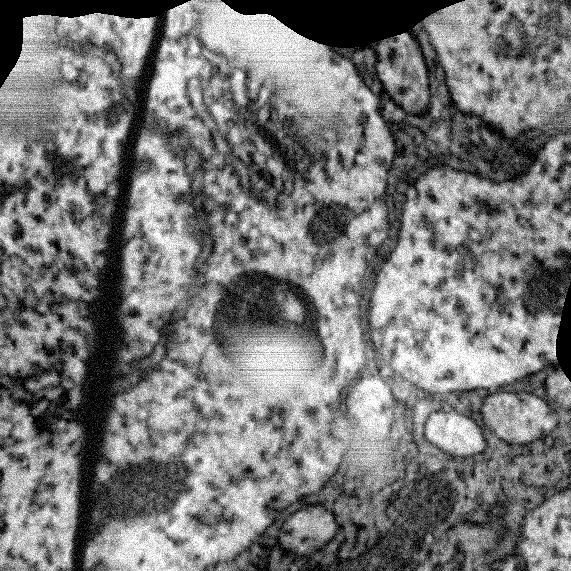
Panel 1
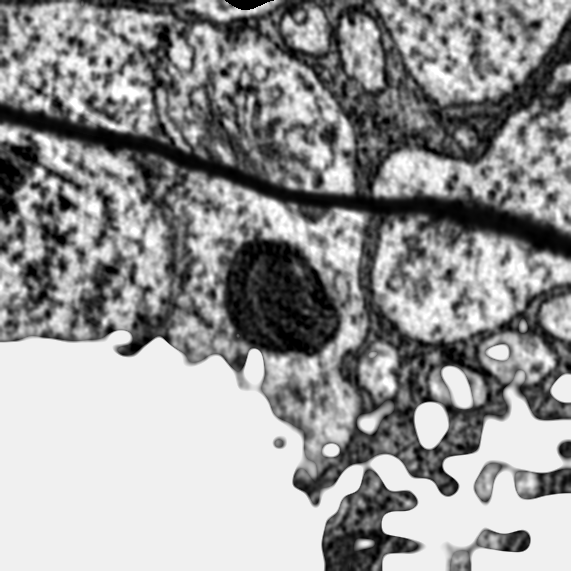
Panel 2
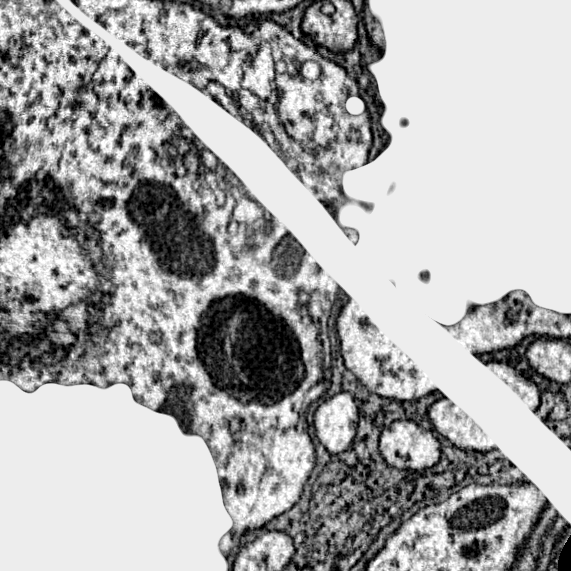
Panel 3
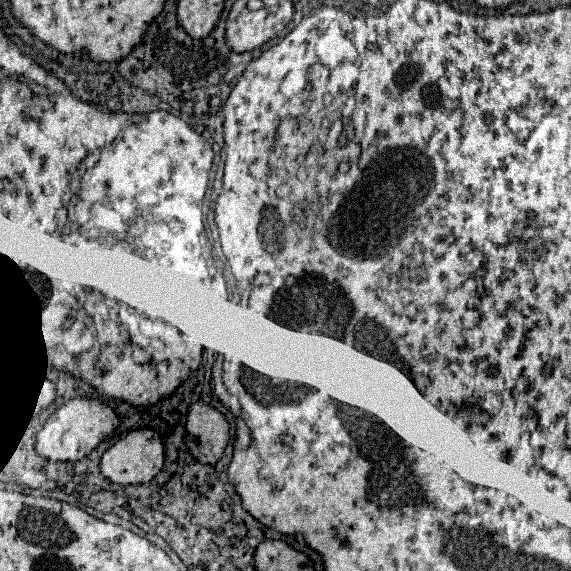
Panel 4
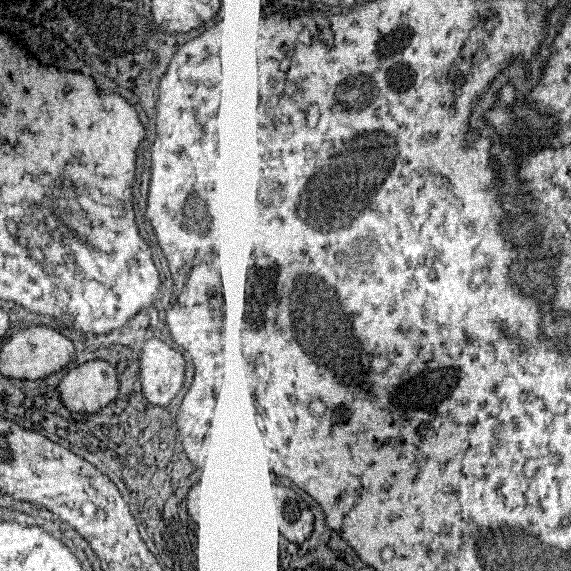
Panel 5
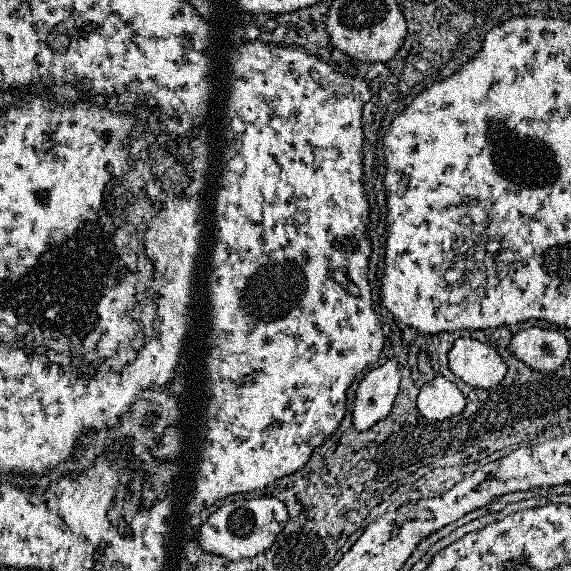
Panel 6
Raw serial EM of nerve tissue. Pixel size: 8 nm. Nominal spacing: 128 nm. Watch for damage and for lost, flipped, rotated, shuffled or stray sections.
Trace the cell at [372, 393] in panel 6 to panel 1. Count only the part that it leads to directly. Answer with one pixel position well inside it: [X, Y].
[371, 403]

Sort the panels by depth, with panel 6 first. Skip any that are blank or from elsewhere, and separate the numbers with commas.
6, 5, 4, 3, 2, 1

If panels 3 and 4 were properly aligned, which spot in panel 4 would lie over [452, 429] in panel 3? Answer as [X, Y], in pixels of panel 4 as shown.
[83, 442]

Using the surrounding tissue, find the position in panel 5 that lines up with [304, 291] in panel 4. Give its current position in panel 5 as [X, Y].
[260, 269]

